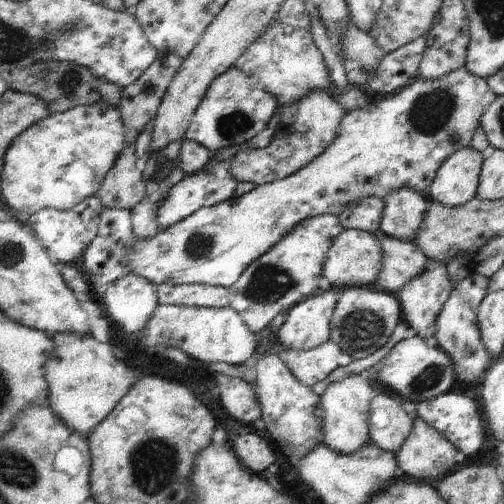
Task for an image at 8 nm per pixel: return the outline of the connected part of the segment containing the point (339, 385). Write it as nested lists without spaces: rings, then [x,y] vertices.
[[[360,375],[348,376],[346,379],[332,382],[319,397],[324,410],[323,443],[338,454],[354,454],[364,444],[370,442],[368,430],[368,412],[376,392]]]

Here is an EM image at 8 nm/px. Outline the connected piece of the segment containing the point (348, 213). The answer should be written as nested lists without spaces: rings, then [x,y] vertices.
[[[367,197],[347,205],[337,218],[344,229],[359,229],[373,234],[379,230],[382,214],[383,200]]]

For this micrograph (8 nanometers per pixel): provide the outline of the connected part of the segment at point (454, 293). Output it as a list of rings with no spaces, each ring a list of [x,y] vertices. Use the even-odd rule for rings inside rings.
[[[473,272],[451,290],[448,301],[443,305],[436,322],[435,344],[451,359],[455,377],[464,382],[478,382],[493,362],[492,356],[481,342],[477,309],[489,294],[489,278]]]

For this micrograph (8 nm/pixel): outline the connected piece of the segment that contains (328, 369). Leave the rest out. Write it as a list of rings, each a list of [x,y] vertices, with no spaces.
[[[327,341],[308,351],[285,349],[284,363],[290,373],[306,387],[325,380],[337,367],[336,356],[341,349],[332,341]]]

